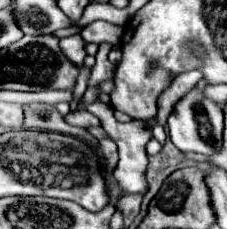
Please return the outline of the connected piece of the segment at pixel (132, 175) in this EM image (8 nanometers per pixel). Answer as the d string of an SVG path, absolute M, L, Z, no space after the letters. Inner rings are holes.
M83 99L77 101L77 105L81 105L83 109L87 109L89 113L97 115L103 123L103 129L115 139L117 147L119 147L119 163L113 171L115 179L119 181L121 189L125 193L145 193L147 191L147 181L145 181L145 173L147 173L147 165L149 165L149 157L145 153L145 145L149 143L151 139L151 129L147 127L147 121L129 121L129 123L119 123L115 117L113 117L114 109L110 104L103 103L96 100L93 103L85 103Z

